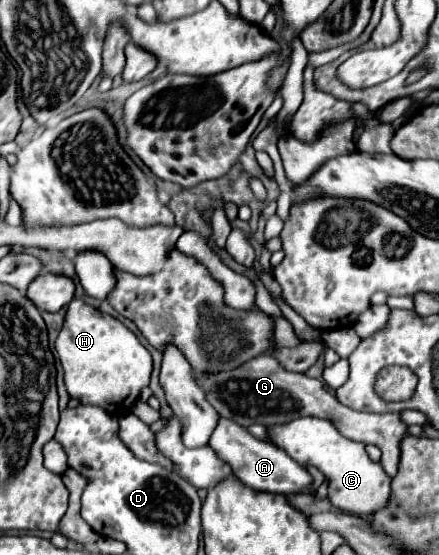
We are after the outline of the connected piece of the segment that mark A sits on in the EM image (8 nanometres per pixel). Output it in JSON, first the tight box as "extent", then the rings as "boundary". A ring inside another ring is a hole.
{"extent":[209,418,313,494],"boundary":[[[219,418],[219,424],[215,426],[215,432],[211,434],[209,444],[215,448],[219,456],[223,456],[227,464],[231,464],[233,476],[253,490],[271,492],[271,494],[297,494],[297,492],[305,492],[313,484],[313,476],[291,456],[287,456],[287,452],[283,452],[273,444],[257,440],[233,420]]]}

